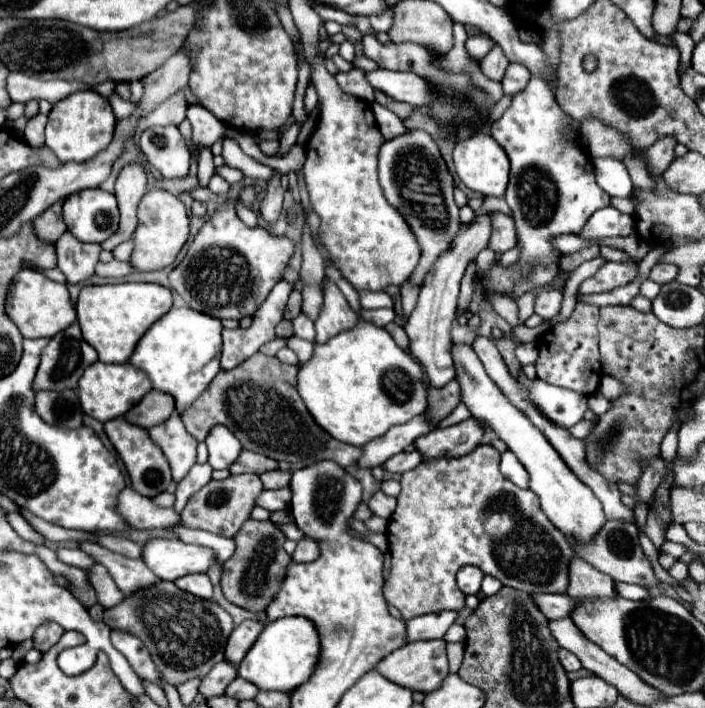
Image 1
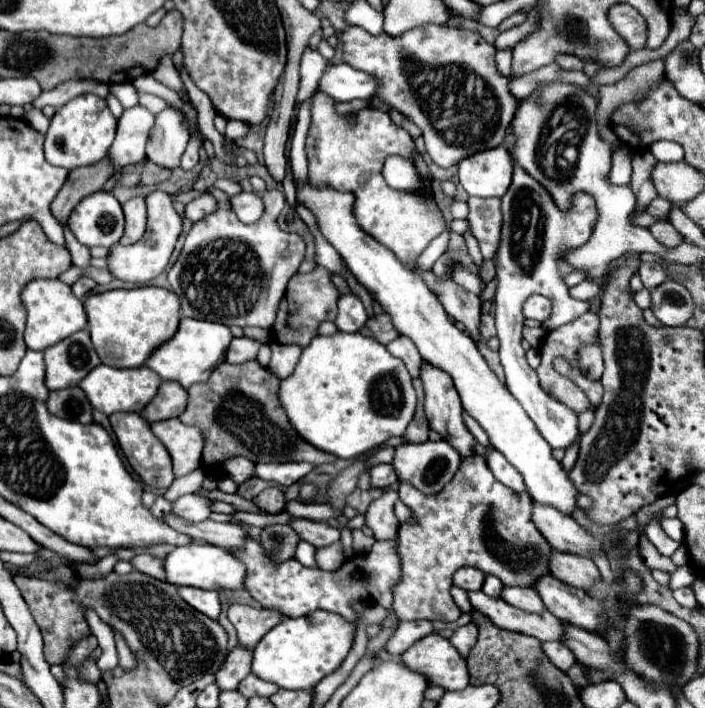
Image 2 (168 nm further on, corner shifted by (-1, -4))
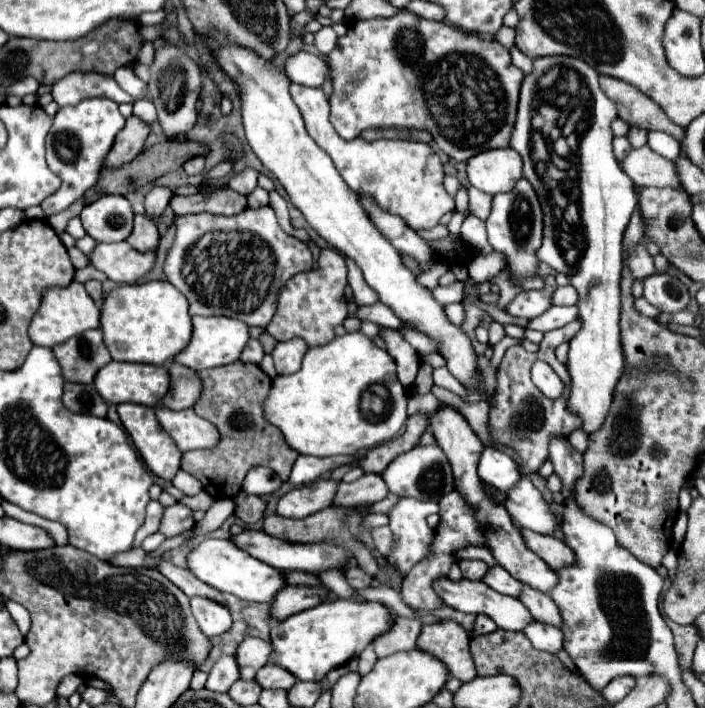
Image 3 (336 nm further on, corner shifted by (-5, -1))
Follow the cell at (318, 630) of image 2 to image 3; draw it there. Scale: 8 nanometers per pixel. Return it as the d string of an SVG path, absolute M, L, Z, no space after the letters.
M335 600L323 602L315 608L303 610L293 614L271 628L271 664L283 666L291 672L297 680L311 680L321 682L333 668L347 664L351 658L359 656L365 646L385 634L393 624L393 618L385 610L381 602L349 602L349 600Z

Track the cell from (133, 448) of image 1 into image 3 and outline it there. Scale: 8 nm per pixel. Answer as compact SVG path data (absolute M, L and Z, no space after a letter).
M119 404L117 406L117 414L125 426L125 430L129 432L135 448L139 450L143 462L147 464L147 468L163 478L163 480L173 480L177 470L179 470L179 462L181 462L181 452L177 450L173 438L169 438L169 434L165 434L165 430L159 426L157 418L155 418L155 408L149 406L141 406L141 404Z

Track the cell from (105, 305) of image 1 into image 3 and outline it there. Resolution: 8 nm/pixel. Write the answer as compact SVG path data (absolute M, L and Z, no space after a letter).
M169 282L129 284L111 290L101 304L103 344L113 360L165 364L191 340L191 316L185 296Z

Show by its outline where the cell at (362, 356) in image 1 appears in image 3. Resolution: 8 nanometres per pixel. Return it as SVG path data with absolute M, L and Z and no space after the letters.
M363 332L335 336L323 346L309 348L301 370L291 376L273 378L269 398L265 400L265 416L269 422L281 428L289 446L305 456L357 456L391 440L407 420L409 392L397 378L397 364L387 350L375 346L375 342Z

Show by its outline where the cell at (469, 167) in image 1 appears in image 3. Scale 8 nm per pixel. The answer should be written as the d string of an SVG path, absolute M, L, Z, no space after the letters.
M485 150L467 160L469 184L491 196L509 192L521 178L521 156L511 150Z

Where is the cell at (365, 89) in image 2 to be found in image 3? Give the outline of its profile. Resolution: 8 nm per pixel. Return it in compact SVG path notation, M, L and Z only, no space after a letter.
M309 52L291 54L285 62L285 70L291 82L313 88L323 88L325 80L331 78L331 64L327 62L327 58Z

